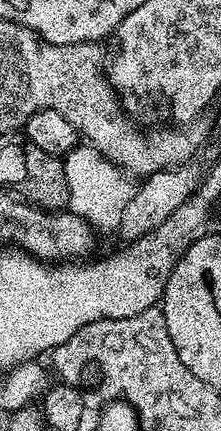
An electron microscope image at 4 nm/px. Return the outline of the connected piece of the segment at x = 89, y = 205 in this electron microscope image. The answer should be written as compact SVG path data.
M87 142L77 143L68 153L64 160L64 173L66 182L74 193L70 211L75 216L81 216L97 233L115 233L122 222L122 212L136 193L137 185L133 177L125 174L103 156L94 154L92 145Z

